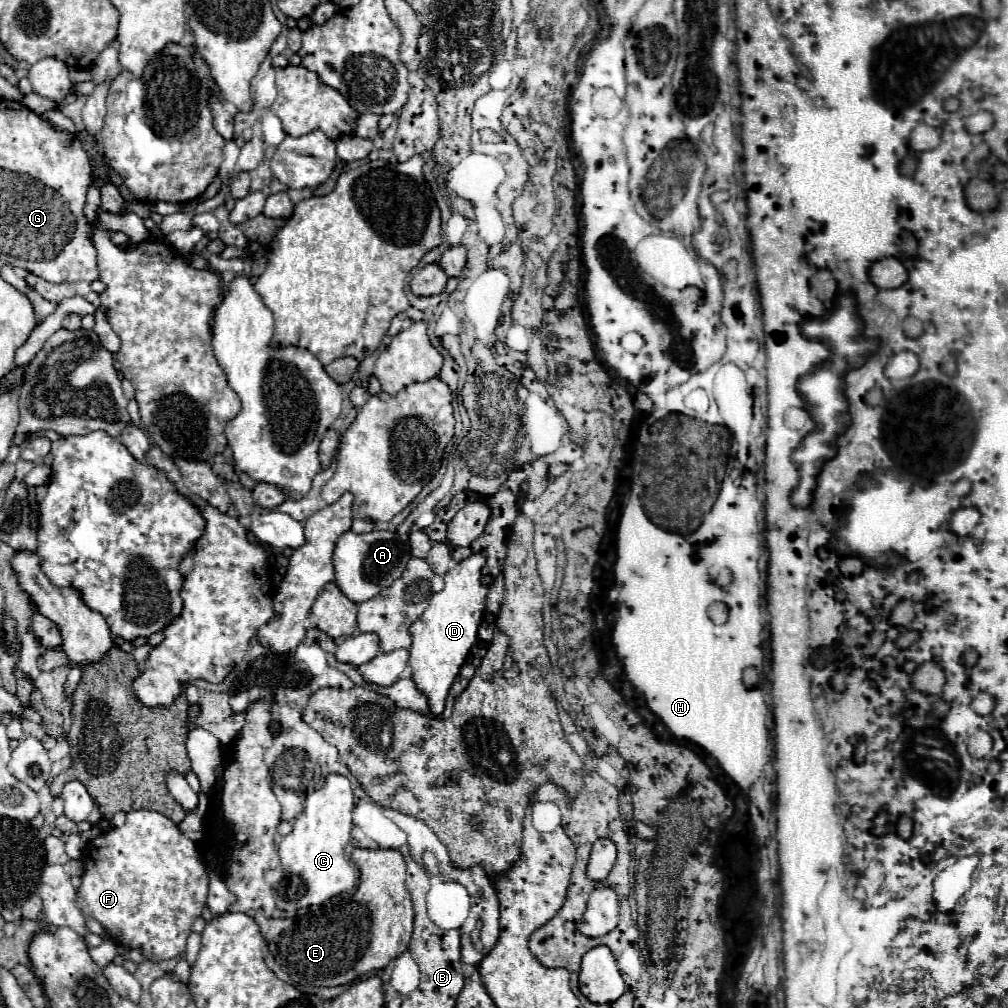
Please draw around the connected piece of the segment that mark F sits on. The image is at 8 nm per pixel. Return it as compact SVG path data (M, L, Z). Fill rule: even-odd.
M151 810L129 812L127 822L121 828L101 832L89 842L83 866L85 874L77 892L77 906L87 918L101 922L111 934L113 942L127 948L141 948L145 958L153 962L169 960L185 952L191 926L207 906L209 872L195 842L191 842L185 834L179 834L179 828L167 816Z

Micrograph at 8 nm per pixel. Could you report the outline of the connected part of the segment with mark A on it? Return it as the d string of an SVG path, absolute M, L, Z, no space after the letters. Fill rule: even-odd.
M349 530L337 540L333 552L335 584L347 598L361 604L377 596L383 588L391 586L391 582L399 578L399 574L403 574L409 560L411 560L411 548L407 542L401 542L397 532L373 530L369 534L355 534L353 530Z

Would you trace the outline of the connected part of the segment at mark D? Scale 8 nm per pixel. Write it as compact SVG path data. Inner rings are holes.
M471 554L451 568L445 578L445 588L437 592L419 620L411 626L413 644L409 666L413 668L413 680L417 688L427 694L433 714L441 714L449 688L467 660L473 644L477 642L477 628L483 620L487 586L481 584L481 568L485 566L483 554Z

